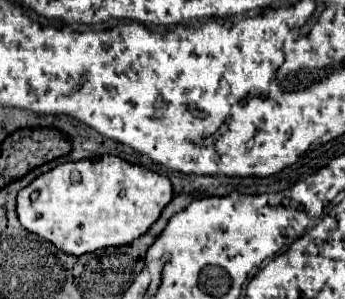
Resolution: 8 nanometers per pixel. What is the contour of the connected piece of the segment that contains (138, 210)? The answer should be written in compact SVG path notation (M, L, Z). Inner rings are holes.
M106 155L98 163L90 159L70 161L42 173L18 193L16 213L30 233L58 245L64 253L84 255L138 239L154 225L170 201L172 185L168 177Z

